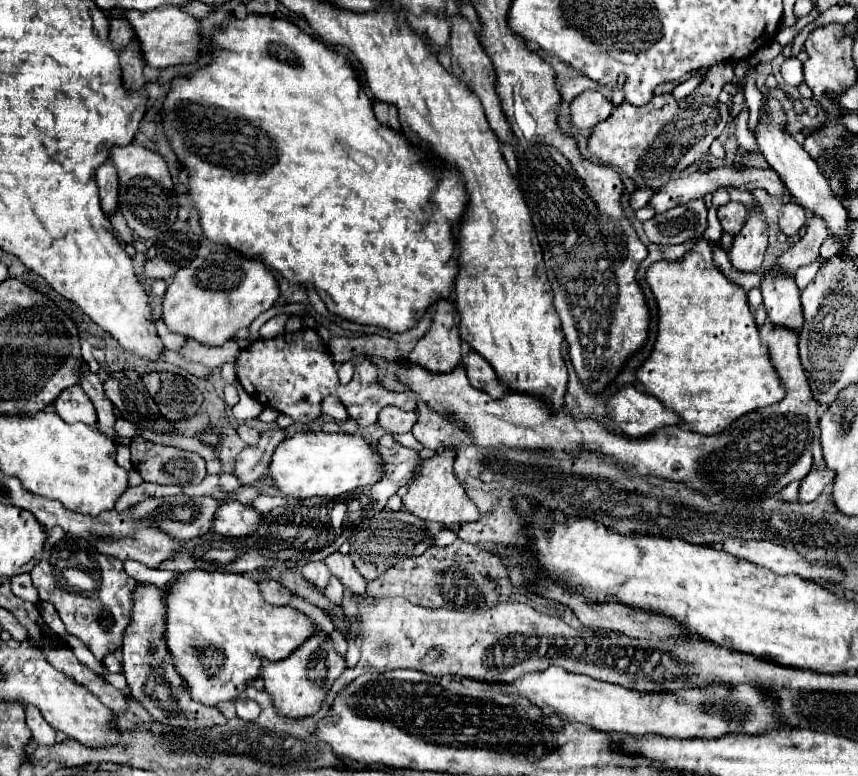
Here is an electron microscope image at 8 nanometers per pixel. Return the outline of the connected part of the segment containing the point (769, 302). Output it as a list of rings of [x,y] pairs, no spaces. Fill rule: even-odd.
[[[774,268],[764,270],[762,272],[762,296],[764,296],[764,308],[766,308],[766,314],[768,314],[768,320],[774,326],[790,328],[796,334],[802,332],[804,314],[802,314],[802,304],[800,304],[800,290],[794,284],[794,278],[786,278],[784,274],[774,274]]]

